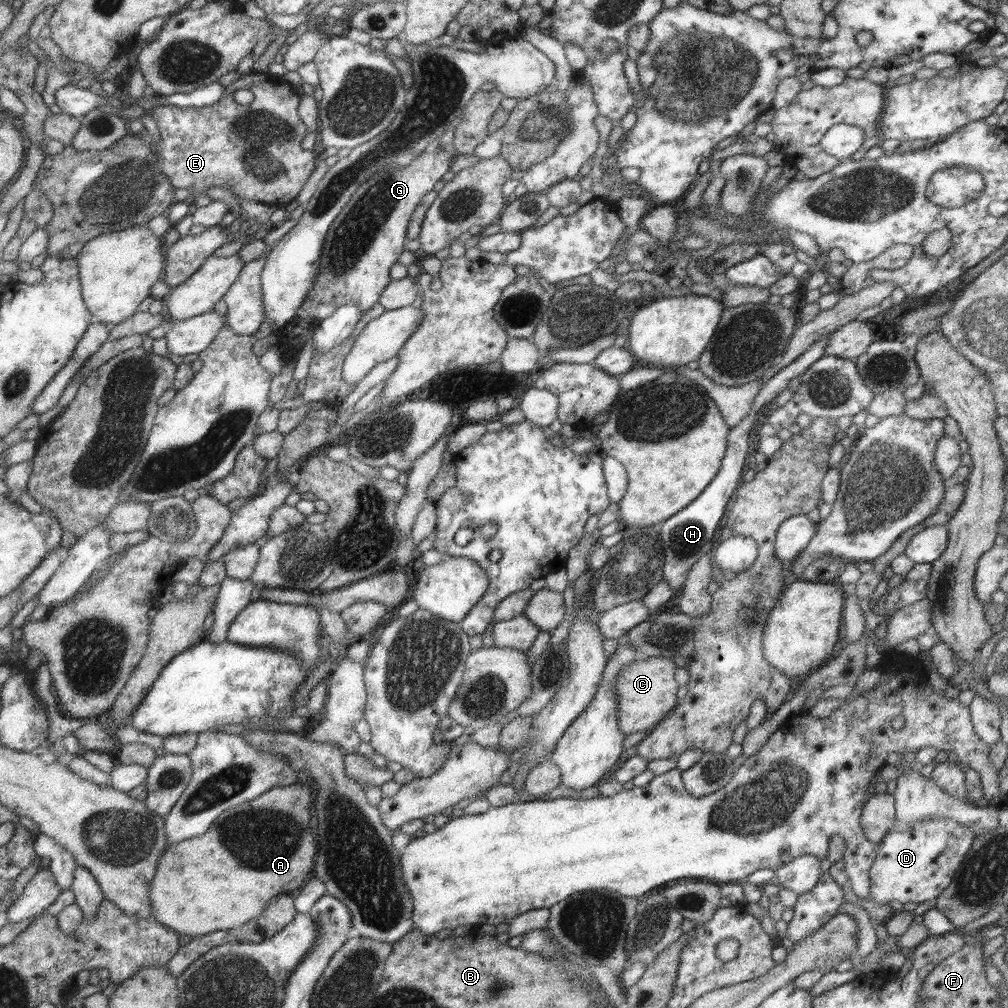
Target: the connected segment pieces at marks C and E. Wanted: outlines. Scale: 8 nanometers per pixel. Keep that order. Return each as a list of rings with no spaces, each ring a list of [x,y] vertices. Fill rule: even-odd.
[[[651,656],[623,665],[614,678],[614,696],[617,699],[617,724],[623,734],[648,731],[677,704],[677,682],[674,680],[675,664],[671,659]]]
[[[268,71],[248,72],[227,85],[221,98],[209,106],[179,108],[156,104],[148,113],[159,131],[159,140],[152,150],[159,159],[161,171],[170,180],[170,186],[187,190],[187,202],[193,203],[197,194],[205,194],[205,190],[217,186],[230,190],[237,199],[281,208],[297,197],[316,166],[315,156],[300,146],[308,131],[299,118],[298,104],[299,95],[295,87],[283,77]],[[240,88],[253,94],[249,104],[240,105],[233,99],[233,93]]]

